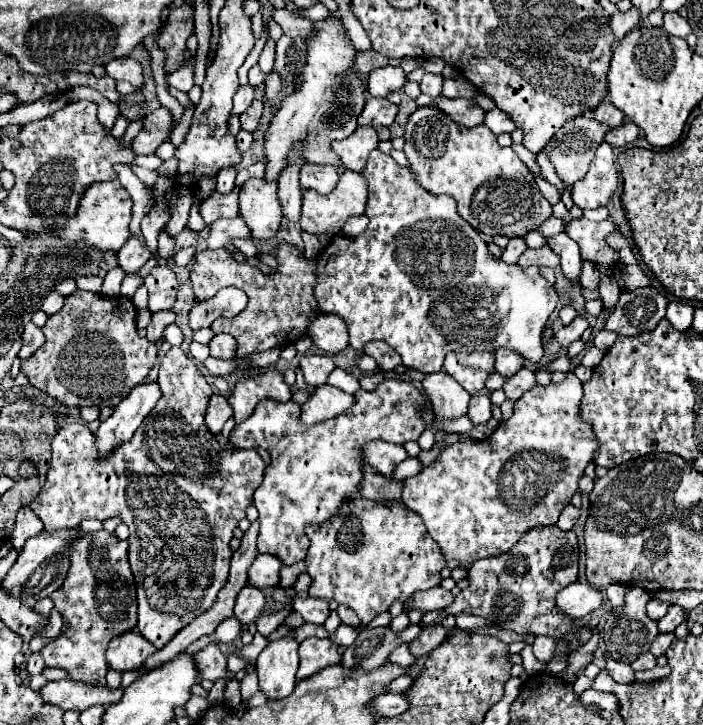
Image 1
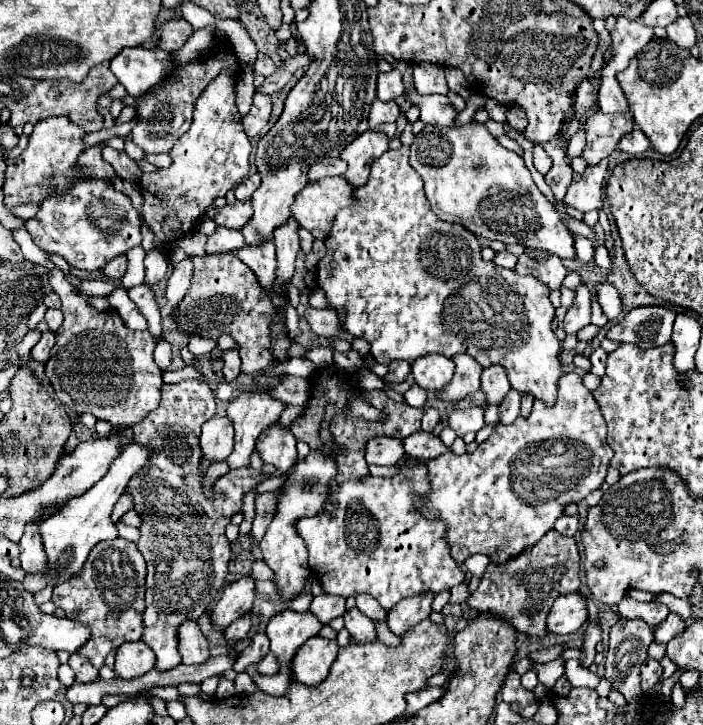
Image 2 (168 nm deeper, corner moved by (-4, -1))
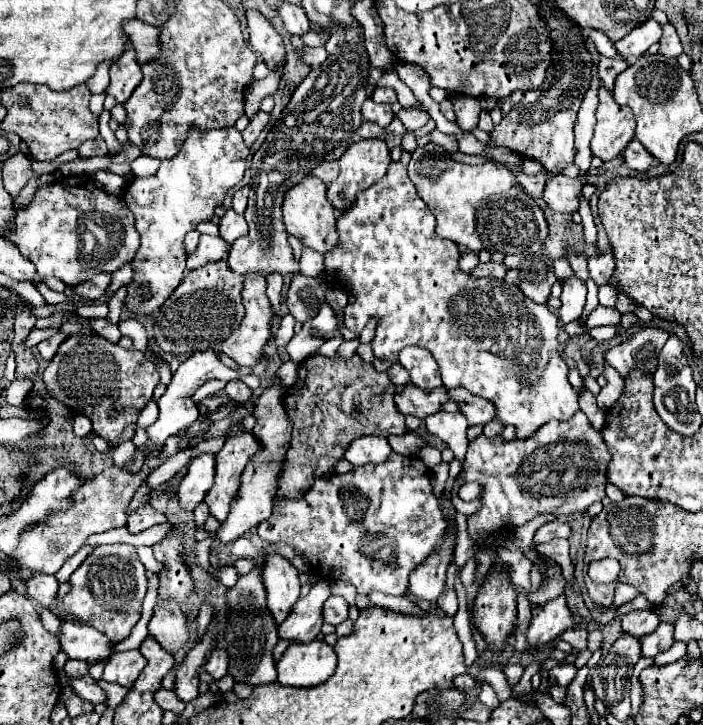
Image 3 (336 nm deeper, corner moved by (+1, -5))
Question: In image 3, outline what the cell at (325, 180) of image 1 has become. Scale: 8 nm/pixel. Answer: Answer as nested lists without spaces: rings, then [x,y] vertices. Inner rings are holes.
[[[331,161],[331,163],[321,163],[317,169],[313,169],[313,175],[319,177],[321,181],[325,181],[327,185],[339,175],[339,165],[337,161]]]

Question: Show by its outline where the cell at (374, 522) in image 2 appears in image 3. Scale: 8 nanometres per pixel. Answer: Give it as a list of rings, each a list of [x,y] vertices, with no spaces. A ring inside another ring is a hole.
[[[391,453],[385,463],[355,467],[345,475],[333,475],[331,479],[319,479],[311,485],[299,501],[283,499],[273,507],[273,515],[259,523],[259,537],[265,541],[283,541],[303,553],[309,561],[311,573],[323,581],[347,581],[357,587],[359,595],[381,591],[389,595],[405,595],[411,571],[427,561],[427,557],[439,547],[445,535],[445,517],[439,509],[435,495],[431,493],[429,469],[419,457],[403,457]]]

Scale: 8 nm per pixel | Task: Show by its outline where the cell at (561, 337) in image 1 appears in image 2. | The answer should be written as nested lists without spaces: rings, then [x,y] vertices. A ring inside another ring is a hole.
[[[580,283],[576,289],[576,297],[572,307],[566,311],[564,317],[564,331],[570,335],[576,335],[582,327],[590,325],[590,289]]]

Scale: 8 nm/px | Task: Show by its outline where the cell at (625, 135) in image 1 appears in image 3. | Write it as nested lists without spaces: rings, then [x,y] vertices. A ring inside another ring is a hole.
[[[633,139],[633,141],[625,147],[625,151],[623,151],[623,161],[625,161],[627,167],[643,173],[643,171],[647,171],[647,169],[651,167],[653,155],[647,155],[647,151],[643,151],[643,145],[641,145],[637,139]]]

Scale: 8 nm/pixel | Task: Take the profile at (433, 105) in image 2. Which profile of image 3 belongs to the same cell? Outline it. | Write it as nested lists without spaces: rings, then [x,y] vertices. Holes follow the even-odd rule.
[[[421,107],[401,109],[401,111],[397,113],[397,117],[403,121],[403,125],[407,127],[407,131],[415,131],[415,129],[419,129],[419,127],[425,127],[425,125],[429,123],[429,119],[431,119],[431,115],[429,115],[425,109],[421,109]]]

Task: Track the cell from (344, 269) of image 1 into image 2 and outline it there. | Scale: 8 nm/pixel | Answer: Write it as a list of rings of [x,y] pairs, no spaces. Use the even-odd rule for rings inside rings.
[[[408,147],[386,151],[376,159],[368,183],[354,191],[354,203],[338,211],[336,217],[342,219],[334,223],[332,235],[324,241],[328,253],[318,263],[318,285],[324,289],[332,307],[344,307],[348,311],[348,333],[366,339],[378,363],[390,363],[394,359],[412,363],[412,359],[428,353],[442,353],[446,357],[468,353],[482,367],[502,365],[512,389],[522,397],[530,395],[548,407],[556,403],[562,363],[558,359],[560,341],[552,331],[554,305],[548,299],[548,287],[540,285],[538,279],[520,277],[510,269],[496,267],[492,261],[484,261],[480,257],[482,247],[470,231],[438,219],[424,195],[420,175],[410,167]],[[424,253],[434,257],[434,275],[428,271],[428,263],[424,263]],[[412,301],[416,305],[408,305],[406,309],[404,303]]]

